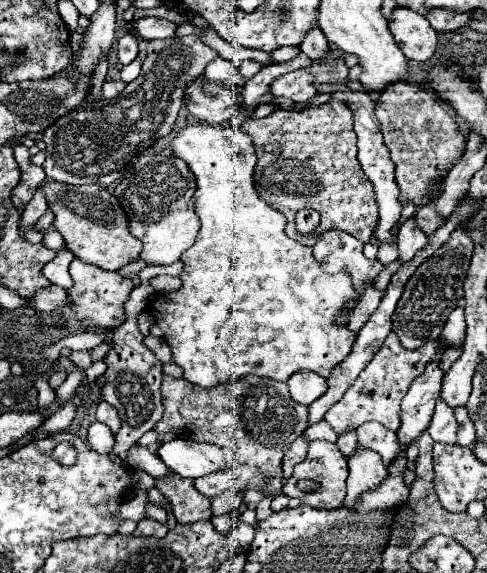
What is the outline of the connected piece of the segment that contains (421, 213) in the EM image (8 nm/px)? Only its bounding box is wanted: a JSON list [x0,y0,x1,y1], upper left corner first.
[414,206,444,236]

